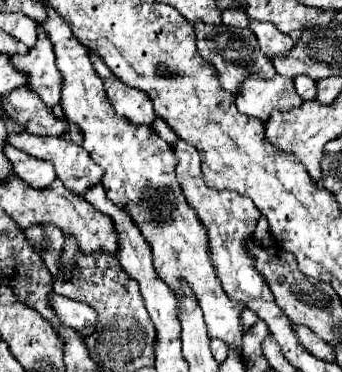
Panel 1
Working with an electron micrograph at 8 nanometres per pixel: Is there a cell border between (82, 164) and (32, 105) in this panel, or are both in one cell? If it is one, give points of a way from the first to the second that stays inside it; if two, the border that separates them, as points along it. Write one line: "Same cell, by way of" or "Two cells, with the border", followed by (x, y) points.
Two cells, with the border (20, 130), (37, 137), (58, 137), (59, 139), (68, 140), (69, 143), (82, 146)

